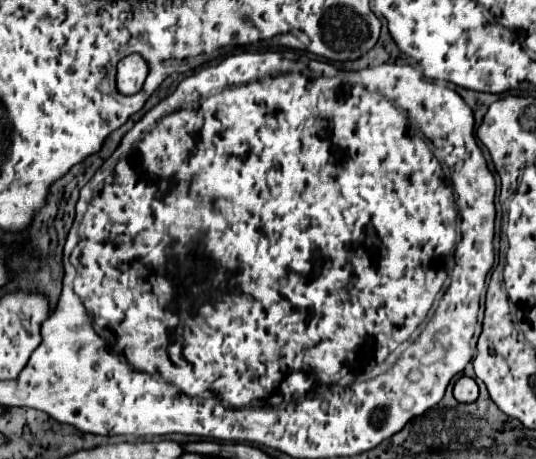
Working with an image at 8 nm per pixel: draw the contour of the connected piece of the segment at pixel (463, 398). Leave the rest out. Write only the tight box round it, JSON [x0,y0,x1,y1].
[453,377,479,403]

